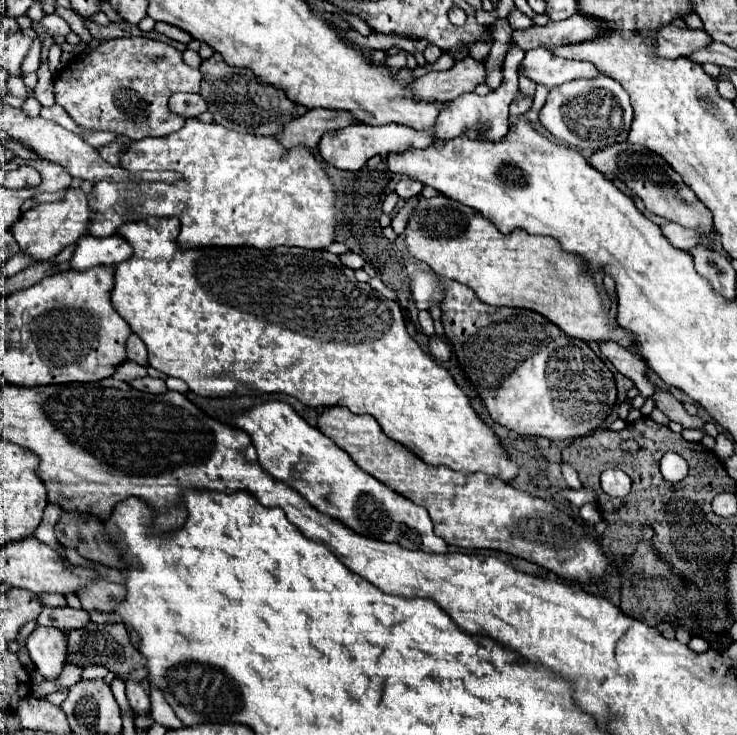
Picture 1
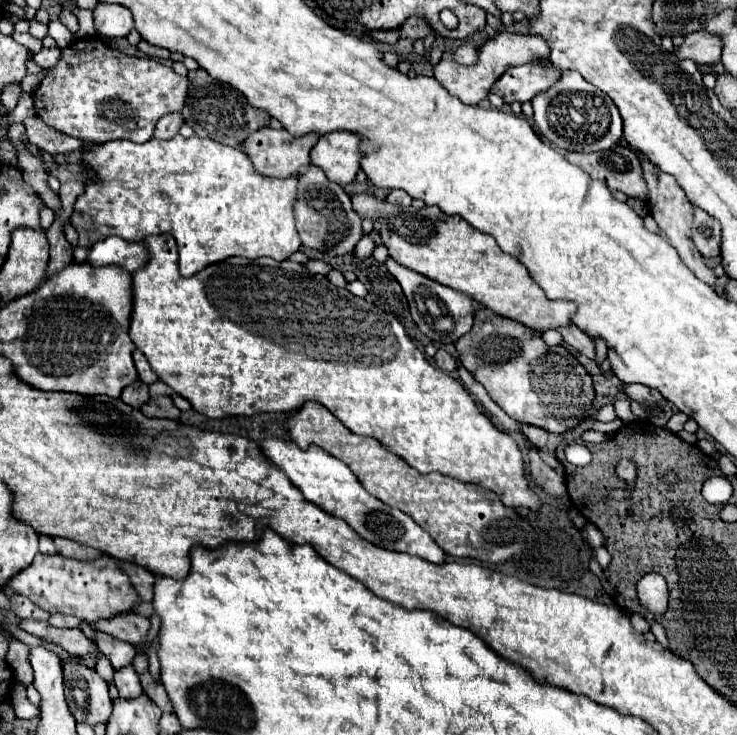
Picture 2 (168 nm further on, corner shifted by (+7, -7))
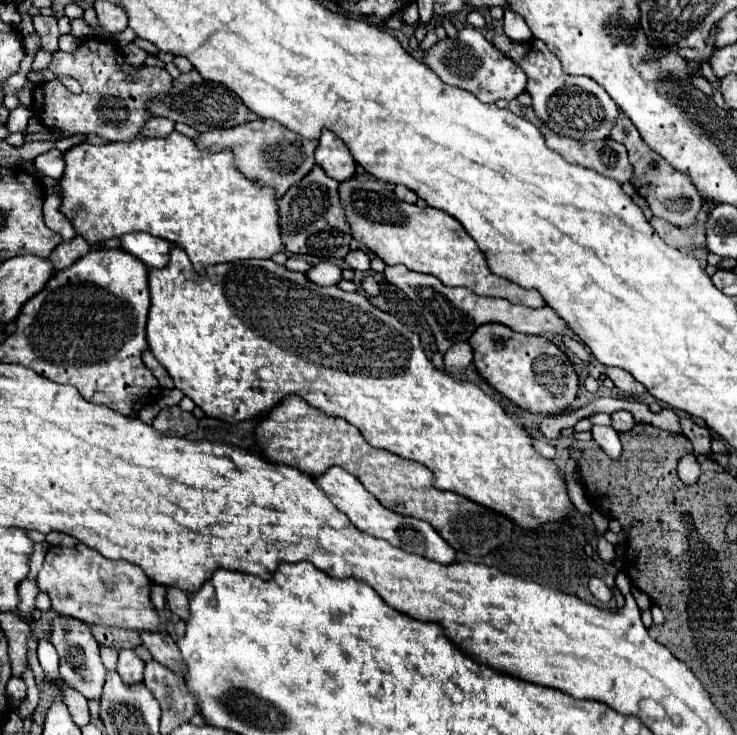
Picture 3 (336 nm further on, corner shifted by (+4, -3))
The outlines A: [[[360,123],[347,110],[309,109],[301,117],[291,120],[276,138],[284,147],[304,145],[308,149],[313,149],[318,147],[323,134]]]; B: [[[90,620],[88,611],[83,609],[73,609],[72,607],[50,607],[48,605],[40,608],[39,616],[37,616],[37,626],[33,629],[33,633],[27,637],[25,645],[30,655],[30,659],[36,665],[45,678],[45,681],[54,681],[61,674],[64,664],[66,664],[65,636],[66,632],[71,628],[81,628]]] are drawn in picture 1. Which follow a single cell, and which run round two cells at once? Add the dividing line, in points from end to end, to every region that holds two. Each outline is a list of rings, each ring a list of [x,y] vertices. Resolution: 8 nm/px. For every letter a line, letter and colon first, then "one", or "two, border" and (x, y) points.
A: one
B: two, border (37, 624), (56, 626), (65, 632)

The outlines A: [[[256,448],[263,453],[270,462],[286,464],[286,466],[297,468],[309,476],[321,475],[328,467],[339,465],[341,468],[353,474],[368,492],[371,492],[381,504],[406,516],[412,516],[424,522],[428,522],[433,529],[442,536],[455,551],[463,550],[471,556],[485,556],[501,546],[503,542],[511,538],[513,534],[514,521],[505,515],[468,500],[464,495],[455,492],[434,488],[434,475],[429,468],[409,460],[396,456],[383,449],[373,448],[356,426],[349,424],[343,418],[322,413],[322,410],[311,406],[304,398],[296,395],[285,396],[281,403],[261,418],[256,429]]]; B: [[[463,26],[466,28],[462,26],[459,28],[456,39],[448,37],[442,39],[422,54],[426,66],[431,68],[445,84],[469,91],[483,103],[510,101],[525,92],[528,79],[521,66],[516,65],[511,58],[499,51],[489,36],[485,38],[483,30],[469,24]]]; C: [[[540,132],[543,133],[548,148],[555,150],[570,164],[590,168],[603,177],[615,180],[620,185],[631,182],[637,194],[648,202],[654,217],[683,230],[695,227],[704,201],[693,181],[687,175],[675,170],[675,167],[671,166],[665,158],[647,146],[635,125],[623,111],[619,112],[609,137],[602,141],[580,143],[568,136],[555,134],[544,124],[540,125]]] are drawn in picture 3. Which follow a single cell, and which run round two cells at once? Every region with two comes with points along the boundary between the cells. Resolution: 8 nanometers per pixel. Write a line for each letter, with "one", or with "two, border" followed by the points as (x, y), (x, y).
A: one
B: one
C: two, border (609, 137), (626, 147), (627, 156), (633, 168), (633, 176), (630, 181)

